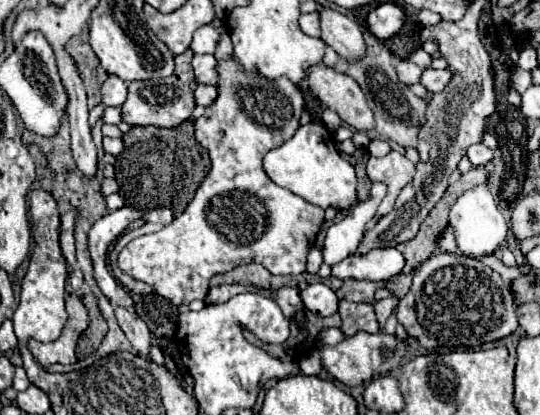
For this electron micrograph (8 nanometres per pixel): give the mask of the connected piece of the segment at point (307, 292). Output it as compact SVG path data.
M314 283L302 291L304 305L322 317L334 315L338 311L338 297L334 297L334 291L322 283Z

